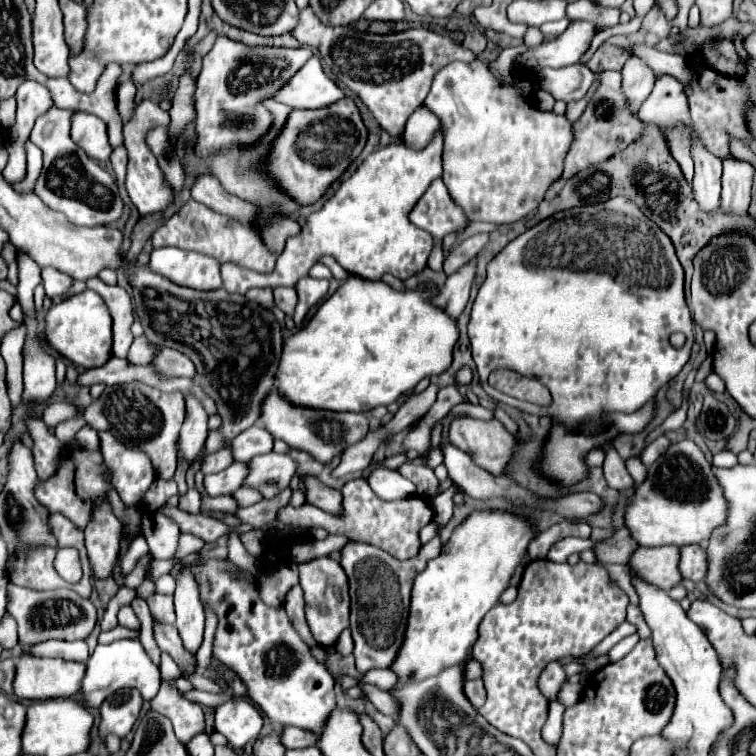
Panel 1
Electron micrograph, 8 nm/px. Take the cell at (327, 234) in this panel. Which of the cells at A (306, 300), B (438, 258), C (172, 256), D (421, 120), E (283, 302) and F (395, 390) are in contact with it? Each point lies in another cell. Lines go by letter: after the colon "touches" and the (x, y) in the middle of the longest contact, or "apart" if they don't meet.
A: touches (299, 278)
B: touches (430, 253)
C: touches (220, 275)
D: touches (419, 149)
E: touches (284, 286)
F: touches (364, 277)

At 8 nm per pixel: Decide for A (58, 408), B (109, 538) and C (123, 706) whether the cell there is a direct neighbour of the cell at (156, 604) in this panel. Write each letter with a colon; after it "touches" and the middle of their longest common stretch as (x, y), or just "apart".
A: apart
B: apart
C: apart

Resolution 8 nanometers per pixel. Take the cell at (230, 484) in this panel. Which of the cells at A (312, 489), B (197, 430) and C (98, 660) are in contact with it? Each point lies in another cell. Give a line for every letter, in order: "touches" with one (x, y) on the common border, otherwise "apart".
A: apart
B: apart
C: apart

